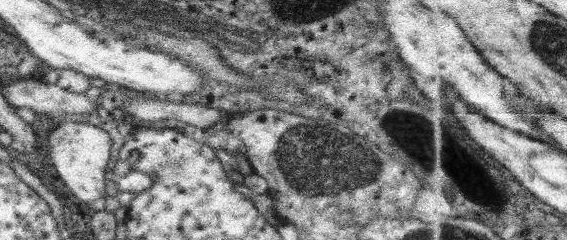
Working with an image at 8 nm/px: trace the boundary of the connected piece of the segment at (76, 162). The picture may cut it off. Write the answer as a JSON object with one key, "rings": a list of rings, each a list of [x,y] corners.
{"rings":[[[66,117],[55,119],[58,126],[48,132],[48,150],[50,160],[58,180],[82,202],[90,204],[100,197],[105,197],[106,166],[110,162],[112,139],[108,132],[90,124],[70,121]]]}

